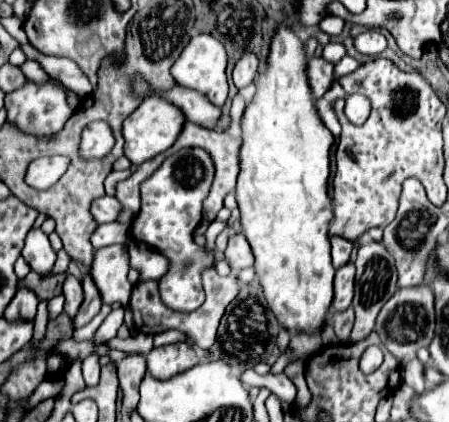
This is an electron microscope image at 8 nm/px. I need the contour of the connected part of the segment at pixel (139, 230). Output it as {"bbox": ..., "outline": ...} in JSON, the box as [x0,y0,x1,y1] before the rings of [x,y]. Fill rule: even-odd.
{"bbox":[131,149,215,311],"outline":[[[181,149],[169,155],[161,167],[141,183],[141,209],[131,223],[131,235],[155,247],[169,261],[169,271],[159,279],[159,293],[175,311],[195,311],[203,301],[201,273],[215,263],[215,253],[195,243],[195,229],[201,223],[201,205],[213,181],[213,163],[203,149]]]}

